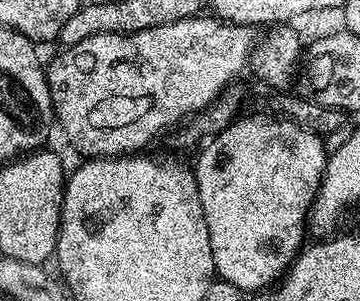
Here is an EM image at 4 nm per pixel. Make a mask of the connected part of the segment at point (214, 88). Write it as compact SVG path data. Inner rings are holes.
M192 17L181 21L173 21L169 25L159 25L153 29L145 29L132 35L103 33L93 37L85 37L85 41L60 50L60 55L51 64L49 62L46 64L47 84L51 94L54 118L57 120L58 126L59 123L63 126L68 141L83 154L83 157L126 157L132 153L142 152L144 150L143 146L146 143L153 142L162 131L167 131L170 127L175 126L178 128L184 121L190 120L199 112L207 110L228 87L238 80L235 78L252 62L253 48L257 42L256 32L252 28L242 27L236 23L224 23L223 20L214 17L203 18Z

